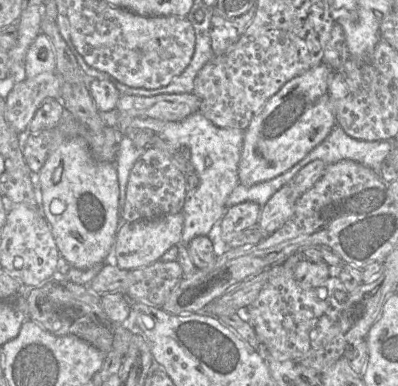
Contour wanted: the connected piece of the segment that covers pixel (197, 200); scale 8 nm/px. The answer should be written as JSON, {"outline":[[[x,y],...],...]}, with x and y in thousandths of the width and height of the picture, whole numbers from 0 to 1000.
{"outline":[[[495,290],[455,313],[417,319],[394,350],[430,376],[467,378],[477,389],[477,422],[500,464],[492,490],[470,492],[455,544],[462,585],[452,632],[470,635],[492,611],[520,611],[540,580],[555,580],[570,513],[601,477],[598,430],[613,339],[550,332]]]}

